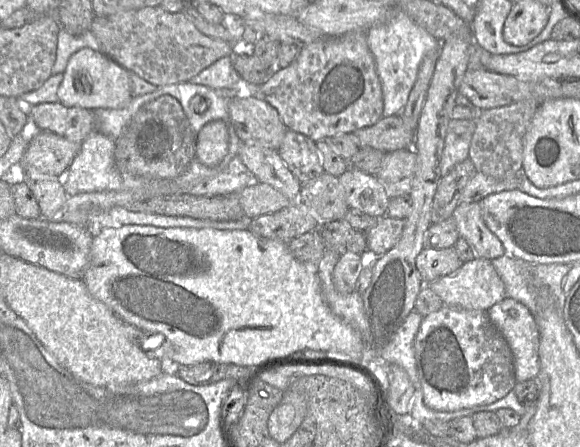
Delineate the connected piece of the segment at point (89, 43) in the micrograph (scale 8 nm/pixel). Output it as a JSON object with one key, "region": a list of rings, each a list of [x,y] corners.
{"region":[[[61,27],[58,33],[56,59],[52,73],[63,74],[70,57],[83,48],[89,48],[102,53],[100,43],[90,31],[81,35],[71,35]]]}

